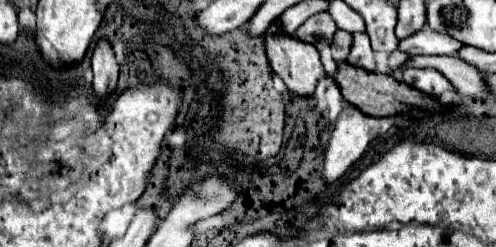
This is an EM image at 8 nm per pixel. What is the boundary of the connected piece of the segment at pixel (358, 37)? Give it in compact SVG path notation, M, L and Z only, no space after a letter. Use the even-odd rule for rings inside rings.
M353 33L353 45L351 45L351 53L347 57L347 63L349 65L357 65L357 67L367 69L367 71L375 69L373 49L369 45L367 33Z

